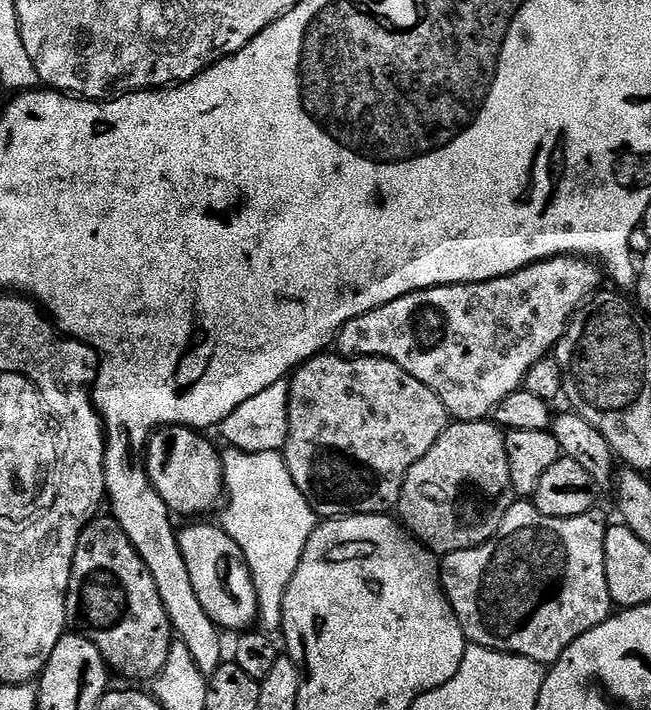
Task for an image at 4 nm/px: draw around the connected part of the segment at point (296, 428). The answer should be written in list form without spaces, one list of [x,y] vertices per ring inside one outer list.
[[[339,354],[315,356],[291,373],[288,388],[289,428],[282,455],[290,470],[290,478],[294,478],[294,486],[298,486],[298,490],[302,490],[306,502],[320,518],[378,516],[391,513],[399,505],[400,491],[410,466],[414,466],[414,462],[418,462],[418,458],[422,458],[426,454],[426,450],[430,450],[430,446],[434,446],[434,442],[438,442],[438,438],[447,430],[450,423],[450,417],[442,398],[438,398],[438,394],[434,394],[434,390],[430,390],[430,386],[418,382],[418,378],[414,378],[414,374],[406,374],[406,370],[402,370],[402,366],[398,366],[381,356],[357,356],[355,358]]]

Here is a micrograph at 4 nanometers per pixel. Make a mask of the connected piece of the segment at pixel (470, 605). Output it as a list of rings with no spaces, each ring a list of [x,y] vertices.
[[[520,498],[509,506],[502,518],[502,526],[498,526],[496,533],[485,544],[480,544],[470,550],[447,553],[439,561],[440,584],[444,587],[444,595],[448,597],[448,605],[452,607],[458,622],[462,626],[465,641],[483,648],[492,648],[495,652],[511,652],[514,656],[525,656],[545,666],[556,664],[558,658],[562,658],[565,650],[578,638],[582,638],[582,634],[594,630],[602,622],[606,622],[609,616],[613,615],[614,605],[610,598],[610,586],[606,586],[605,527],[605,521],[600,521],[596,514],[575,516],[574,518],[554,518],[539,512],[535,503]]]

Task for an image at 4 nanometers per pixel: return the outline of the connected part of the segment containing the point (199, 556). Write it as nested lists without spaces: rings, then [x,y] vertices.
[[[204,522],[189,523],[192,524],[189,528],[181,527],[176,538],[182,562],[186,562],[186,570],[190,574],[190,583],[194,585],[194,594],[198,594],[202,610],[210,614],[217,628],[251,629],[260,612],[260,596],[256,593],[259,592],[258,586],[250,574],[248,560],[238,542],[226,535],[223,527],[200,523]]]

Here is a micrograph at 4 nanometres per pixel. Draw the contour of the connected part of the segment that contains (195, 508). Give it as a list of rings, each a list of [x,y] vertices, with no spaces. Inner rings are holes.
[[[169,426],[148,437],[146,474],[162,502],[166,502],[169,512],[177,517],[203,517],[200,515],[210,511],[216,503],[219,505],[225,495],[221,449],[216,449],[204,436],[207,435],[191,428]]]

